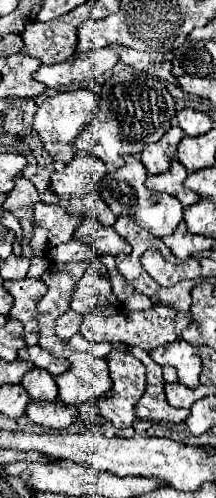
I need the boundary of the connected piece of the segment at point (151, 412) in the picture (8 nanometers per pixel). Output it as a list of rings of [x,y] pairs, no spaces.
[[[130,348],[130,352],[142,360],[146,368],[146,392],[136,404],[136,418],[140,420],[154,420],[154,422],[184,422],[190,414],[190,410],[184,408],[172,408],[166,402],[164,396],[164,378],[162,378],[162,366],[158,366],[148,352],[142,348]]]

